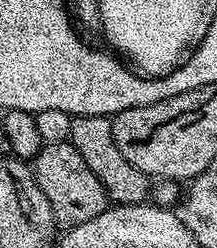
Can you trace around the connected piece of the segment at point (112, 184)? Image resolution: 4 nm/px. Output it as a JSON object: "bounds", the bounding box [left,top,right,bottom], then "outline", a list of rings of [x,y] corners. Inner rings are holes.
{"bounds":[68,114,150,206],"outline":[[[103,114],[76,115],[71,124],[71,136],[68,142],[79,152],[79,156],[83,156],[87,168],[91,168],[91,172],[99,176],[99,184],[103,184],[110,203],[119,206],[136,206],[150,197],[149,175],[139,172],[139,168],[135,168],[131,160],[126,160],[123,152],[119,152],[119,144],[115,144],[112,117]]]}

